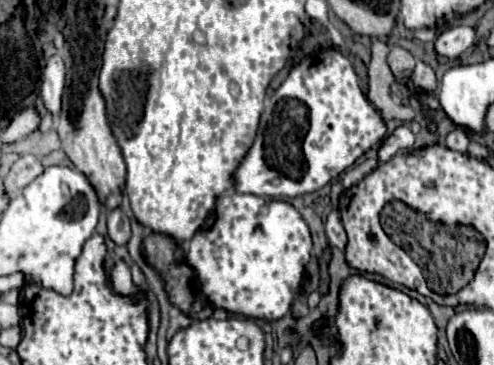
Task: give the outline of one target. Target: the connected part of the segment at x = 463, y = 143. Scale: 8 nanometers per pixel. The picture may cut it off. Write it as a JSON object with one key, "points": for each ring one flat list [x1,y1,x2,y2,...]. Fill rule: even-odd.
{"points":[[454,128,450,132,450,136,446,136,446,146,454,148,458,152,466,152,468,144,470,144,470,138,468,138,468,130,466,128]]}

